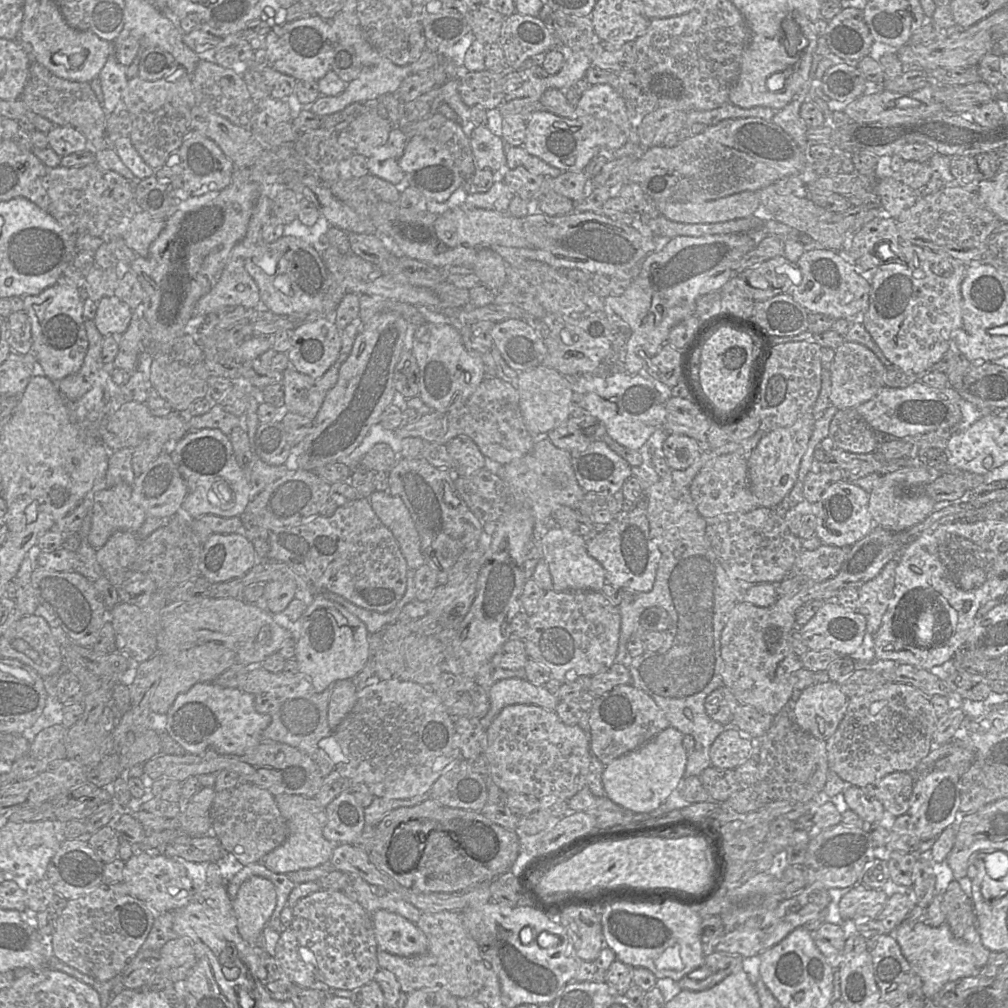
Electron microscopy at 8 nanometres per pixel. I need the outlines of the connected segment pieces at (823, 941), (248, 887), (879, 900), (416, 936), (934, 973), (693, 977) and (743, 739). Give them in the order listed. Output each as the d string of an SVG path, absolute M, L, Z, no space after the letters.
M824 923L816 933L810 932L819 951L828 964L839 969L843 962L845 948L845 933L841 925Z
M253 876L239 888L232 900L240 935L254 944L268 925L277 905L275 885L261 876Z
M856 885L841 898L839 913L844 921L856 918L876 919L884 909L887 899L883 889Z
M377 910L371 918L379 950L404 957L427 951L426 935L405 917L387 910Z
M905 919L895 929L893 936L912 970L920 977L926 1000L931 1000L950 981L978 975L980 969L988 963L991 952L983 945L976 924L970 926L962 938L956 938L946 922L932 927L925 922Z
M714 952L705 956L704 964L677 981L682 990L703 991L743 968L744 958Z
M726 729L710 748L711 764L715 768L735 768L758 754L760 737L748 736L740 729Z

